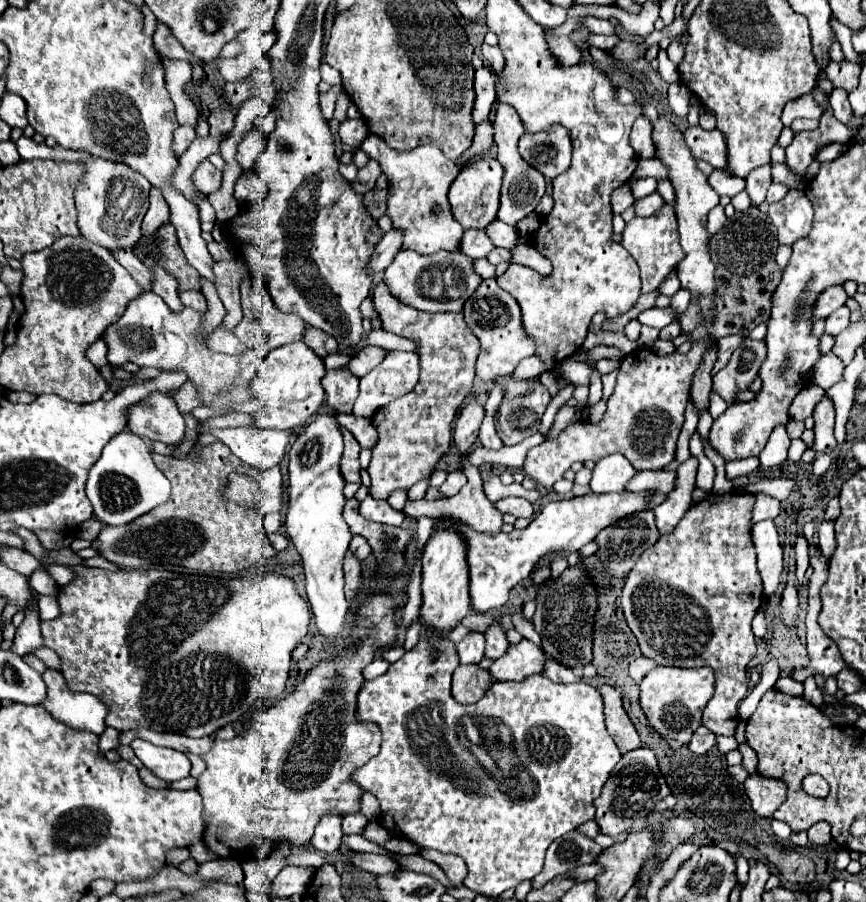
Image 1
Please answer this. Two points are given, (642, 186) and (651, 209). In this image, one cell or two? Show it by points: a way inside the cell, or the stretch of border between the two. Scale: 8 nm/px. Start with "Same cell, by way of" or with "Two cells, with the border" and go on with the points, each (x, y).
Two cells, with the border (635, 199), (644, 198), (644, 196), (647, 196), (648, 194), (651, 194), (652, 192), (656, 191)

